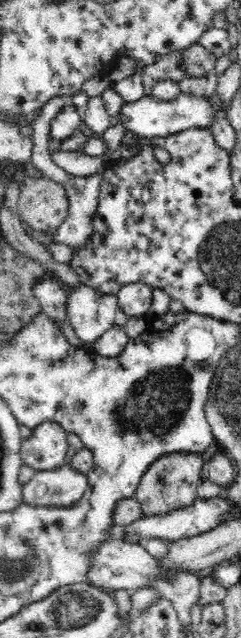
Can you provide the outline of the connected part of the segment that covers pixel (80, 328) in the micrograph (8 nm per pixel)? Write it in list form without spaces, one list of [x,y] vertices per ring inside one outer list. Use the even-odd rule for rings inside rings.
[[[88,286],[68,290],[67,313],[75,334],[87,345],[92,345],[107,329],[114,325],[115,314],[120,310],[116,295],[99,293]]]

